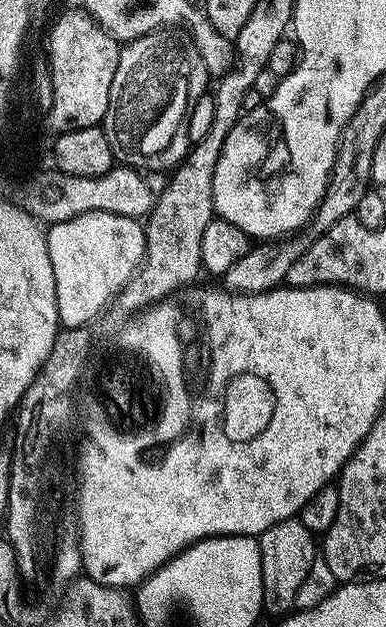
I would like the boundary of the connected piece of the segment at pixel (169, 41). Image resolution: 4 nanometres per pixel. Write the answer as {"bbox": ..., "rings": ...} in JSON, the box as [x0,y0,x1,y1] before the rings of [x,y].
{"bbox":[103,30,211,156],"rings":[[[156,30],[143,34],[137,40],[128,41],[122,47],[119,66],[115,78],[111,81],[111,98],[103,127],[107,142],[114,153],[125,156],[157,156],[173,140],[177,131],[182,131],[191,107],[191,97],[206,95],[208,84],[211,84],[209,72],[203,66],[196,45],[184,31]]]}

